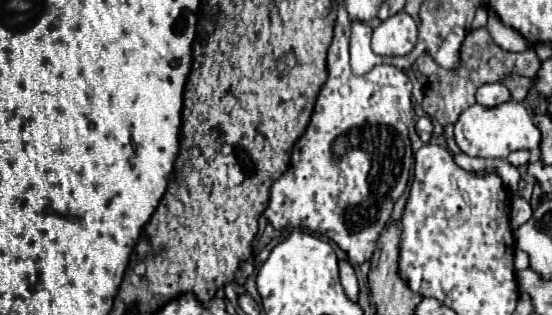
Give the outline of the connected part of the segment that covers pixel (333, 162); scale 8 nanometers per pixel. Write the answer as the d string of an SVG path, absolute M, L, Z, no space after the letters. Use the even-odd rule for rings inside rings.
M335 25L335 37L327 55L329 79L319 91L307 131L293 147L289 171L285 171L271 187L271 199L263 215L275 229L293 225L327 235L347 253L353 265L361 265L371 259L379 233L391 217L393 203L407 187L413 153L407 123L401 119L401 113L409 111L411 81L401 69L391 65L373 67L361 77L355 75L349 63L349 41L351 25Z

